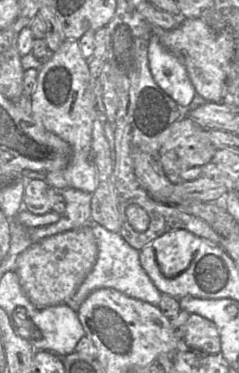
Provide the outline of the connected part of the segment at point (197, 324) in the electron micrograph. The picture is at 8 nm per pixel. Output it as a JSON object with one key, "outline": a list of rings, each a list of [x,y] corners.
{"outline":[[[191,313],[182,338],[185,347],[217,354],[221,351],[221,341],[214,322],[196,313]]]}

